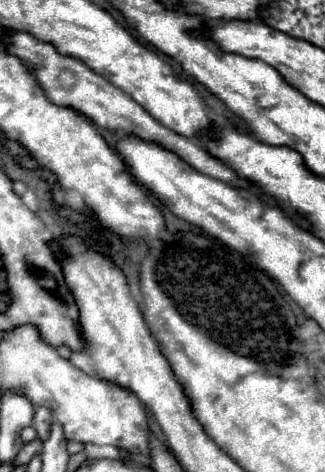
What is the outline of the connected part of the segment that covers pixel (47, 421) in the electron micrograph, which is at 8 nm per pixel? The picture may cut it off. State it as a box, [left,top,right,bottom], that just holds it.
[32,406,52,442]

